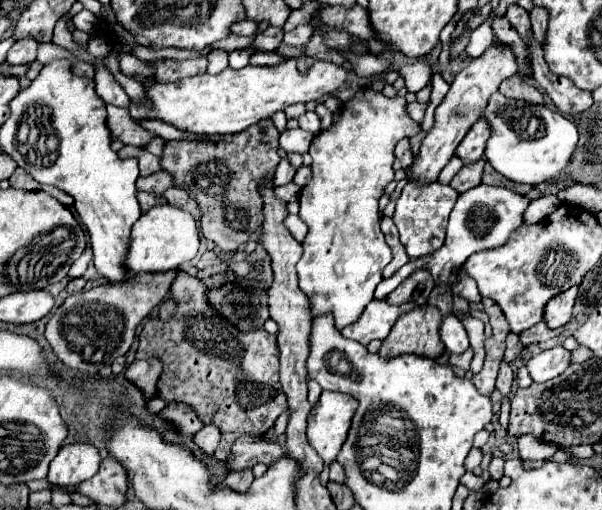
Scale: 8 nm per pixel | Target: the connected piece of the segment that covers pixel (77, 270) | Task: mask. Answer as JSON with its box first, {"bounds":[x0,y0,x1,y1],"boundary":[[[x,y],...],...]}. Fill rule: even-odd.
{"bounds":[68,247,92,278],"boundary":[[[86,247],[81,257],[79,257],[69,269],[68,275],[72,278],[77,278],[83,275],[86,271],[89,262],[92,260],[92,249],[91,247]]]}

